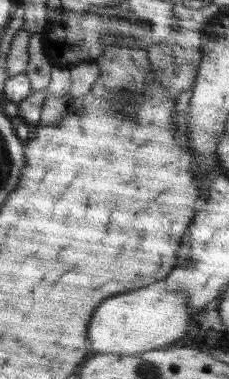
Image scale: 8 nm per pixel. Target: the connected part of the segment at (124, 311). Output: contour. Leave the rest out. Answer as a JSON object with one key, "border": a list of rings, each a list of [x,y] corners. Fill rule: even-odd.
{"border":[[[164,281],[133,290],[121,296],[107,298],[95,312],[89,324],[91,354],[137,354],[163,349],[185,336],[190,324],[187,295],[168,291]]]}

